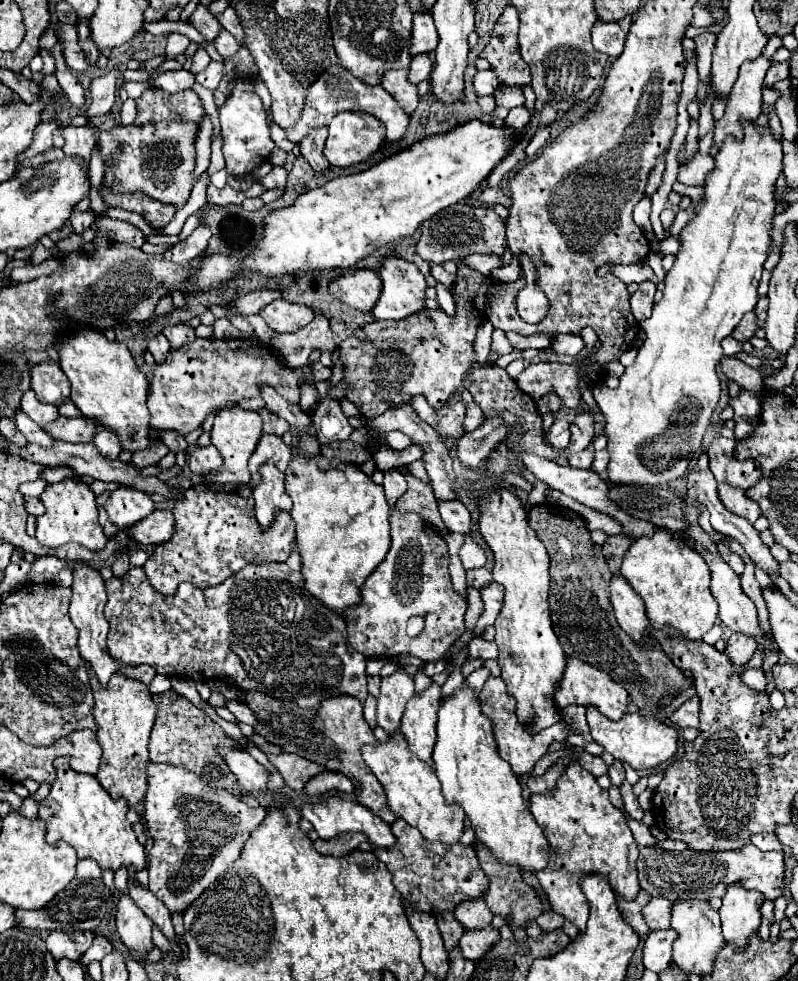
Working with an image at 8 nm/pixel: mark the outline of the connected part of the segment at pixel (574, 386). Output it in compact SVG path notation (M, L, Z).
M541 361L532 363L515 378L515 382L525 394L529 394L535 400L555 390L563 406L571 410L577 410L581 406L581 376L579 366L575 364Z

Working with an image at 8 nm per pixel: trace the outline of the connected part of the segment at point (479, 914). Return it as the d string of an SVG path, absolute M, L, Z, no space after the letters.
M463 902L455 910L455 918L461 922L465 930L483 930L491 924L491 910L485 906L485 902Z

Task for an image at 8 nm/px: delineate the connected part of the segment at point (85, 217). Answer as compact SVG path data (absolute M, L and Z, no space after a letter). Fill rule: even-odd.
M73 208L73 212L71 212L71 224L73 224L73 230L77 232L77 234L83 234L83 230L85 228L89 228L93 222L95 222L95 214L91 212L91 210L87 210L87 212L81 212L81 210L77 210L77 208Z

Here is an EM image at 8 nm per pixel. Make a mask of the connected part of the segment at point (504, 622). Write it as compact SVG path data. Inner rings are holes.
M509 490L485 494L481 500L479 530L495 556L495 582L505 586L503 610L495 622L495 644L499 646L501 678L517 700L517 718L531 732L539 732L547 724L563 722L555 706L555 690L567 666L565 652L557 642L549 612L549 556L543 542L527 524L527 512L517 496Z

